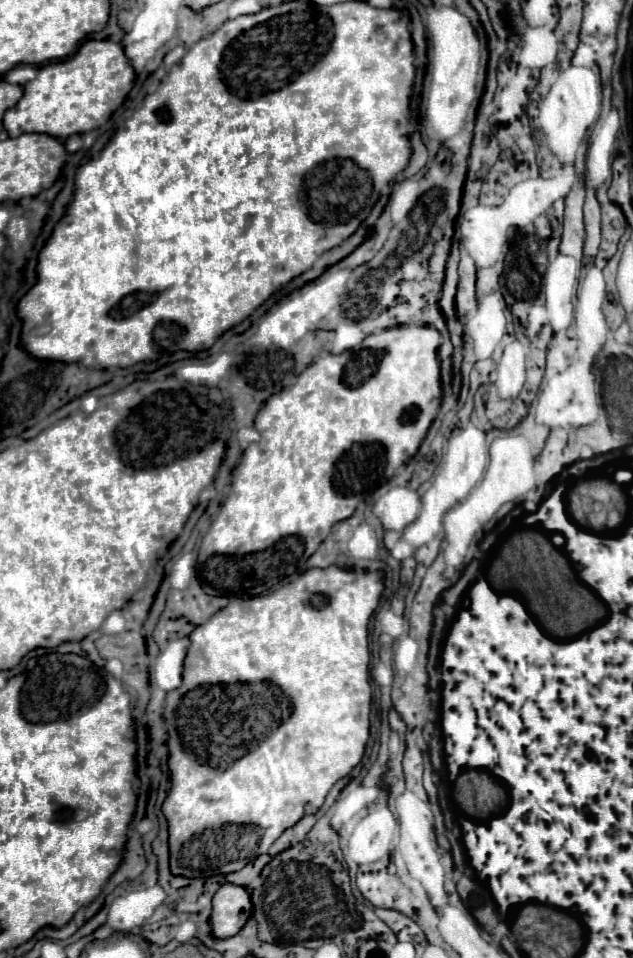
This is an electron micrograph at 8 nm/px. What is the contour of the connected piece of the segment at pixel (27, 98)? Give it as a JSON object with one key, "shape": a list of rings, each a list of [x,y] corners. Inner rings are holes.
{"shape":[[[110,39],[86,41],[72,57],[48,63],[38,69],[38,77],[24,85],[24,95],[16,103],[16,111],[6,111],[2,125],[10,137],[22,133],[46,133],[58,141],[70,135],[98,129],[122,105],[132,89],[134,69],[130,67],[120,43]]]}

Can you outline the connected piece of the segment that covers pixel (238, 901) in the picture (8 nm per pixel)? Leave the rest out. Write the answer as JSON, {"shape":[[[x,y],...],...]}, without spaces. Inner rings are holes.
{"shape":[[[222,885],[212,897],[210,927],[216,939],[232,937],[246,925],[252,915],[252,901],[246,889],[238,885]]]}

